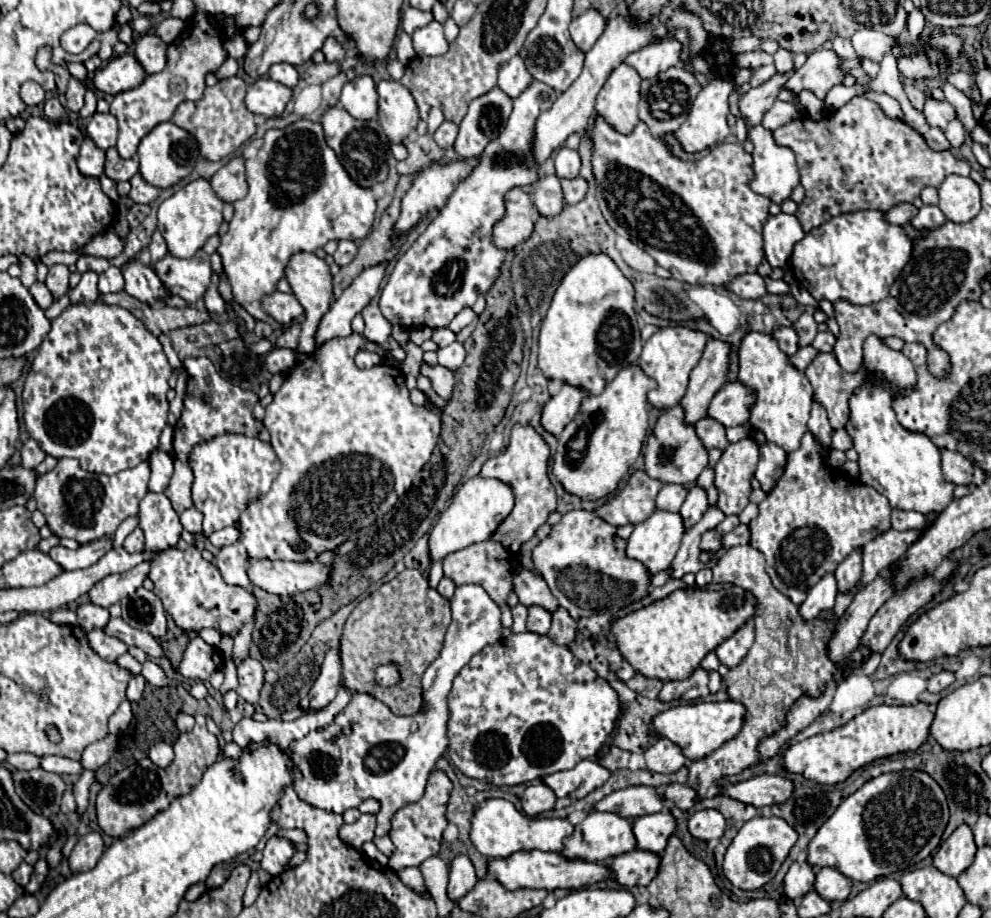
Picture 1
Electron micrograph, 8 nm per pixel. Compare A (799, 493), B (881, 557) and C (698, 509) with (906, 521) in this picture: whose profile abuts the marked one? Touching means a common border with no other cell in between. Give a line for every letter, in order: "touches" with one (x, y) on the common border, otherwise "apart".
A: touches (890, 517)
B: touches (905, 530)
C: apart

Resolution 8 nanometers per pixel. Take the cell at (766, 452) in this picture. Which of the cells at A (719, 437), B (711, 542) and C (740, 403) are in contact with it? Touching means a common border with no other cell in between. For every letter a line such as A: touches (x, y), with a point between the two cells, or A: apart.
A: apart
B: apart
C: apart

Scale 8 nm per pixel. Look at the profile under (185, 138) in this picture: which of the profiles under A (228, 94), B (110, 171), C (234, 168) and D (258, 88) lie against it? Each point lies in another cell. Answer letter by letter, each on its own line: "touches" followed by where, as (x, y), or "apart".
A: touches (191, 134)
B: touches (138, 163)
C: apart
D: apart

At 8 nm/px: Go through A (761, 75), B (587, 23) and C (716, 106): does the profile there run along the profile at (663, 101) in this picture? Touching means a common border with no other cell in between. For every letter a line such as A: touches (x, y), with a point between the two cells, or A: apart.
A: apart
B: apart
C: touches (689, 110)

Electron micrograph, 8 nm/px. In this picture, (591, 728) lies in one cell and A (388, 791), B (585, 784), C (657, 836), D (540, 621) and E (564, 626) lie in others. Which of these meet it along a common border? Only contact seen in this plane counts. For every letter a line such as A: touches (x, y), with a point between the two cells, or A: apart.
A: touches (451, 687)
B: touches (568, 769)
C: apart
D: touches (536, 632)
E: touches (556, 642)

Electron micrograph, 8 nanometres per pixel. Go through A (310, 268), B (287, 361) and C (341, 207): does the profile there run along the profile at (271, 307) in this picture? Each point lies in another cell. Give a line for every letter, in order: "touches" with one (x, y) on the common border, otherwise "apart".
A: touches (299, 302)
B: apart
C: touches (272, 316)

